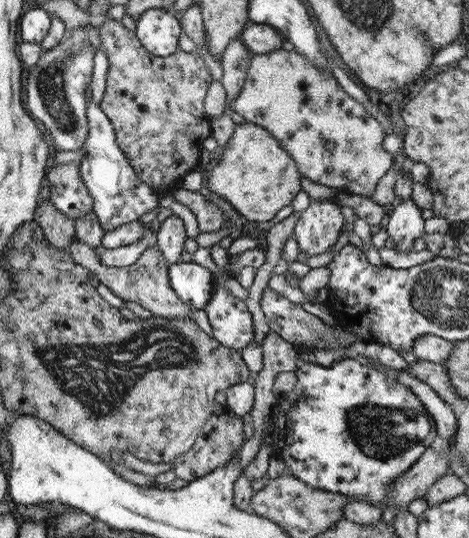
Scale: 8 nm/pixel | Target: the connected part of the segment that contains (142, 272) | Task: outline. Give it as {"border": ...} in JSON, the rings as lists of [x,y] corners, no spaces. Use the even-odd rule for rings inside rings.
{"border":[[[75,237],[71,240],[71,244],[69,244],[67,250],[73,263],[87,269],[90,276],[106,288],[109,288],[121,300],[136,303],[143,309],[151,312],[153,316],[161,316],[163,318],[189,318],[189,320],[192,320],[190,318],[190,312],[192,310],[175,296],[175,293],[169,286],[167,281],[167,266],[163,262],[161,252],[155,245],[147,248],[138,257],[137,262],[127,267],[126,270],[119,267],[110,268],[102,265],[99,262],[97,252],[95,252],[95,247],[84,244]],[[128,270],[133,270],[133,281],[125,279],[125,275],[128,275]]]}

